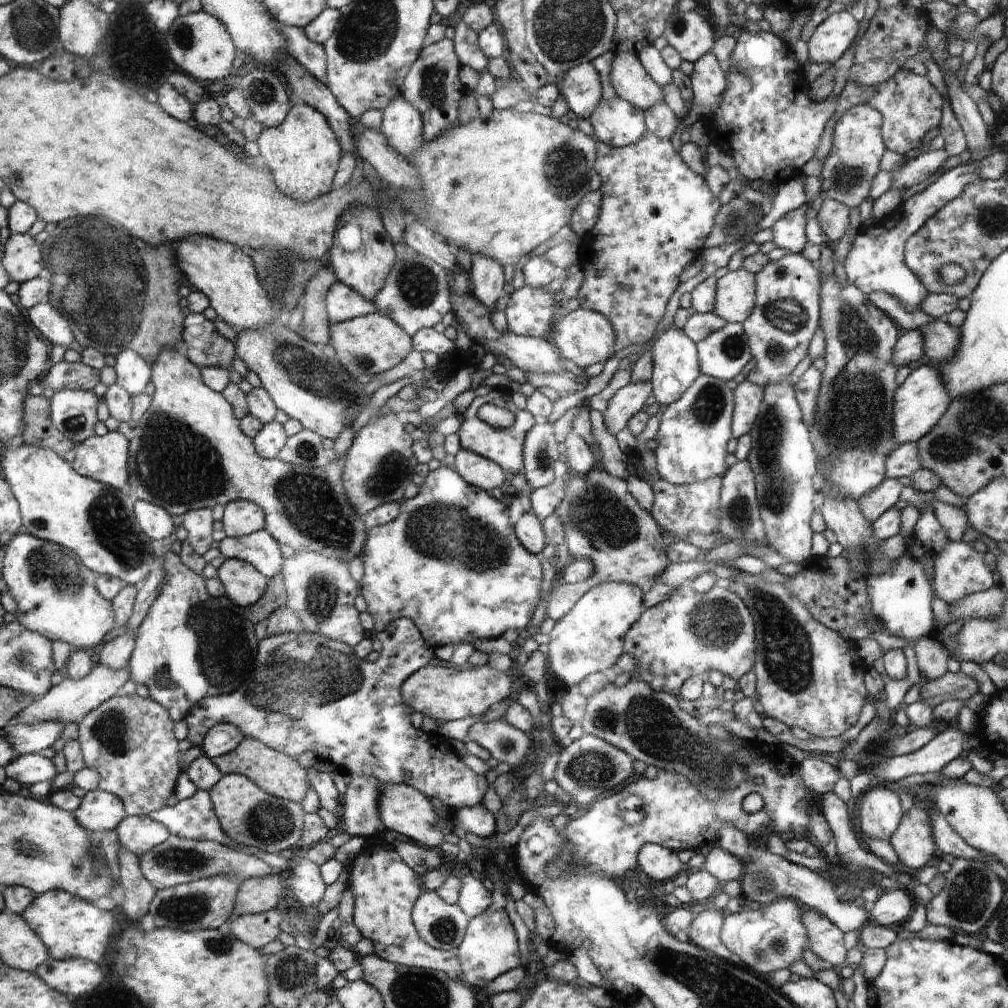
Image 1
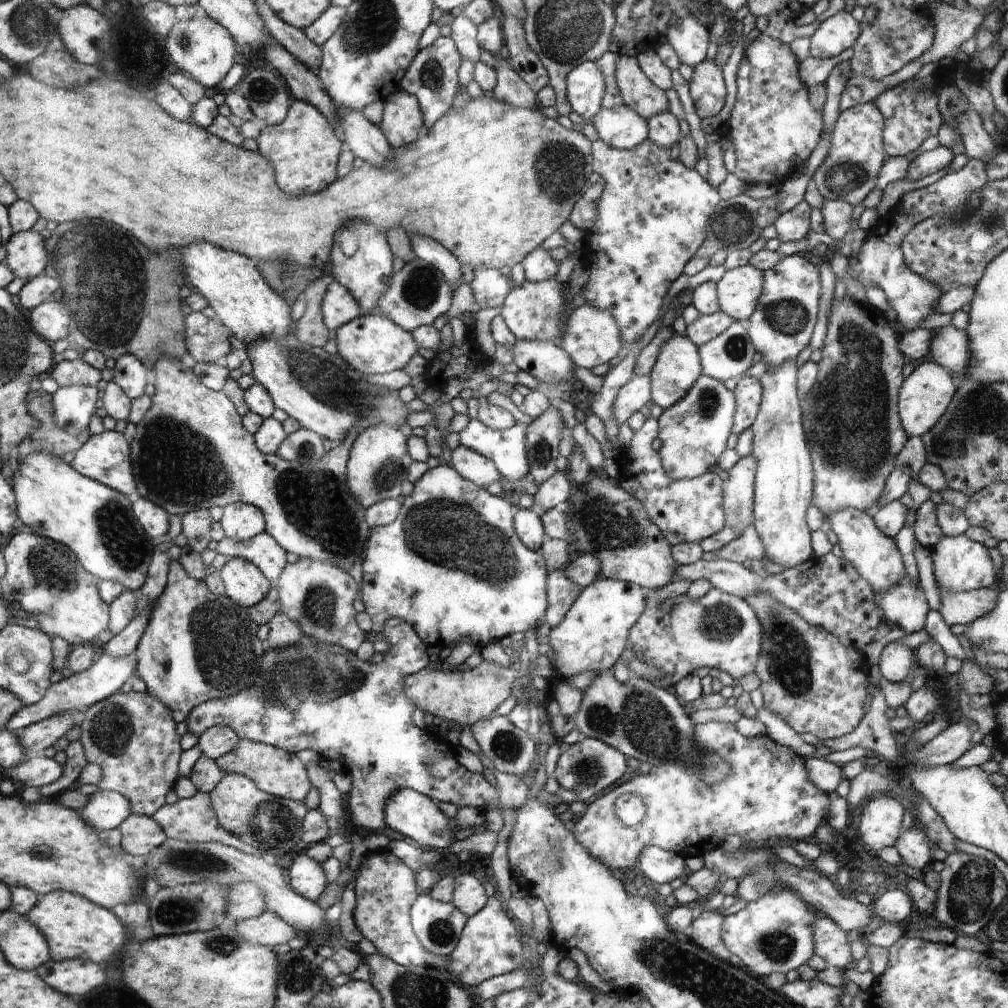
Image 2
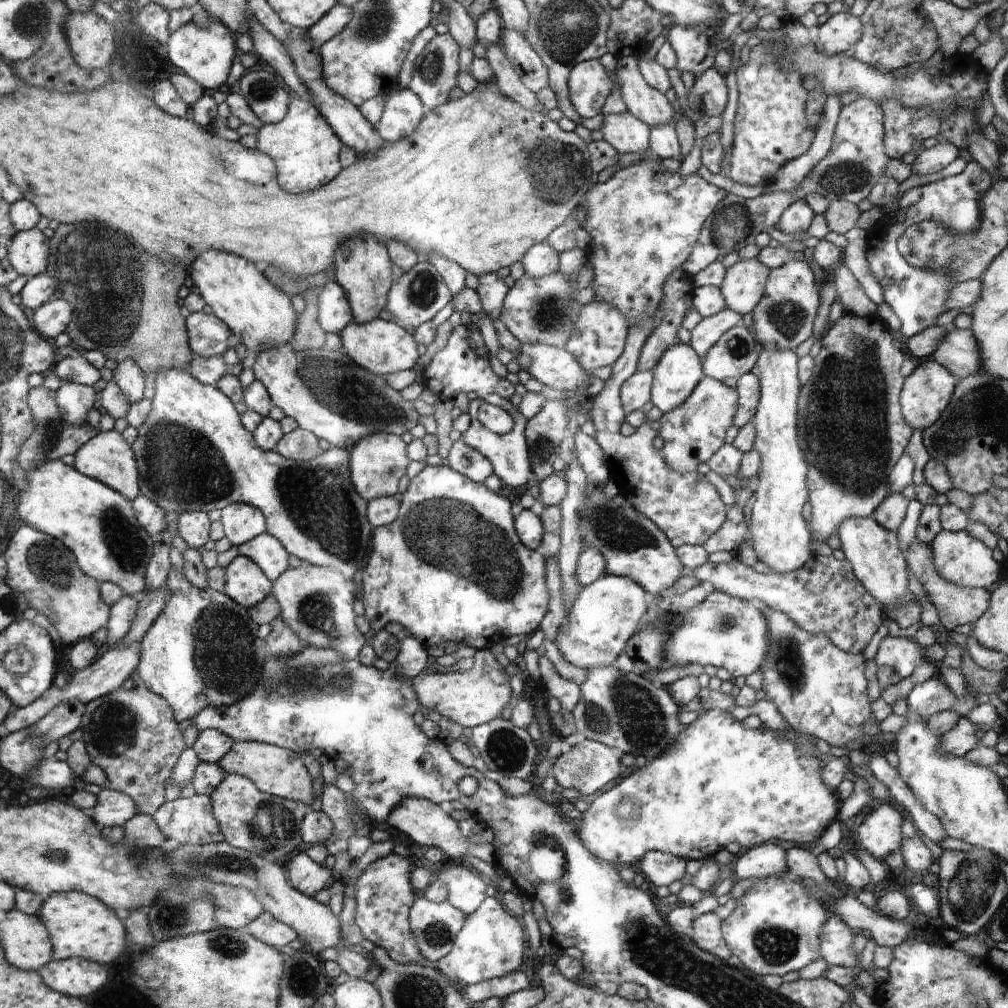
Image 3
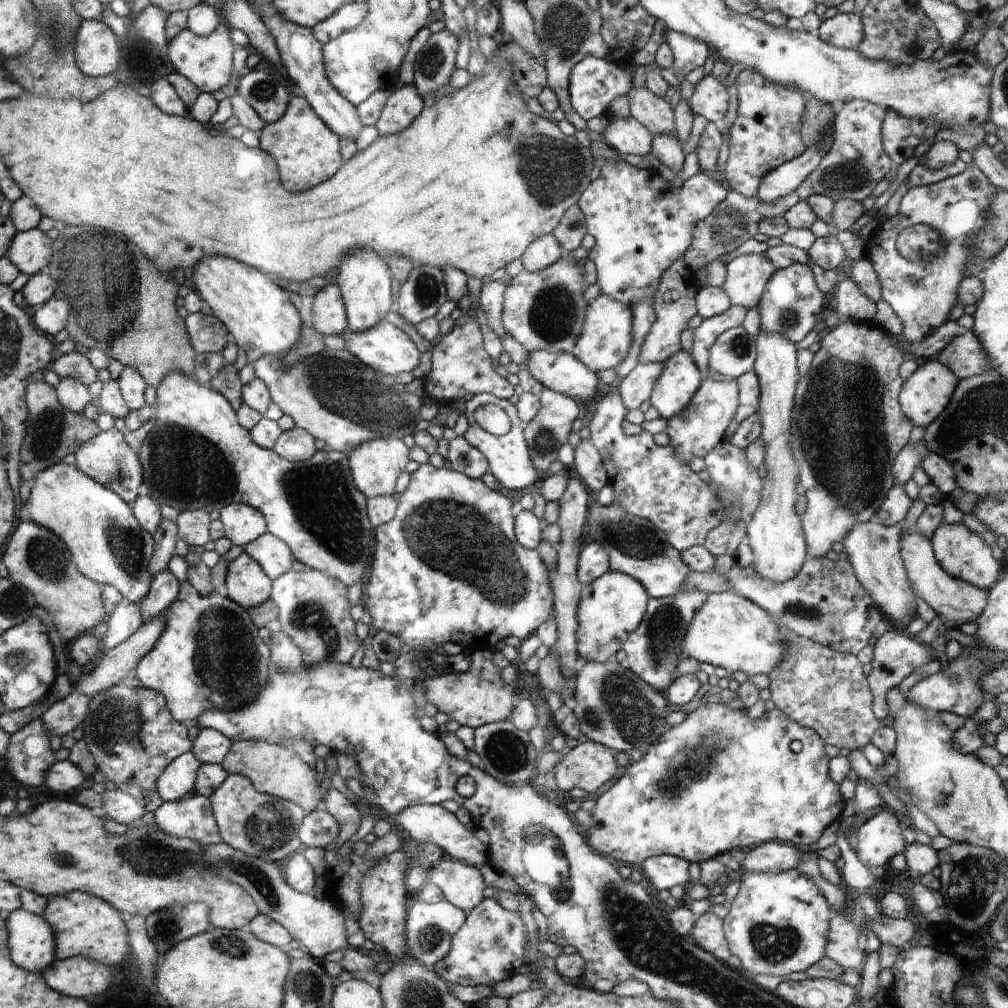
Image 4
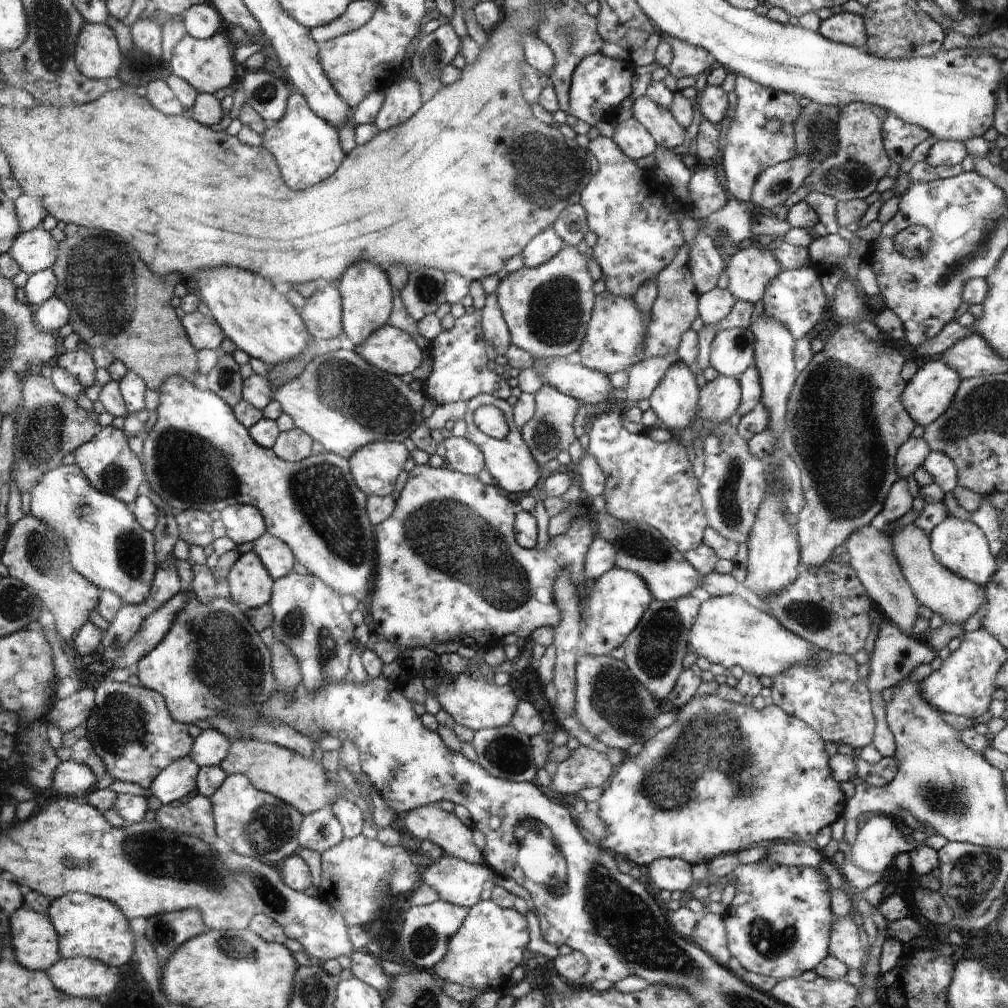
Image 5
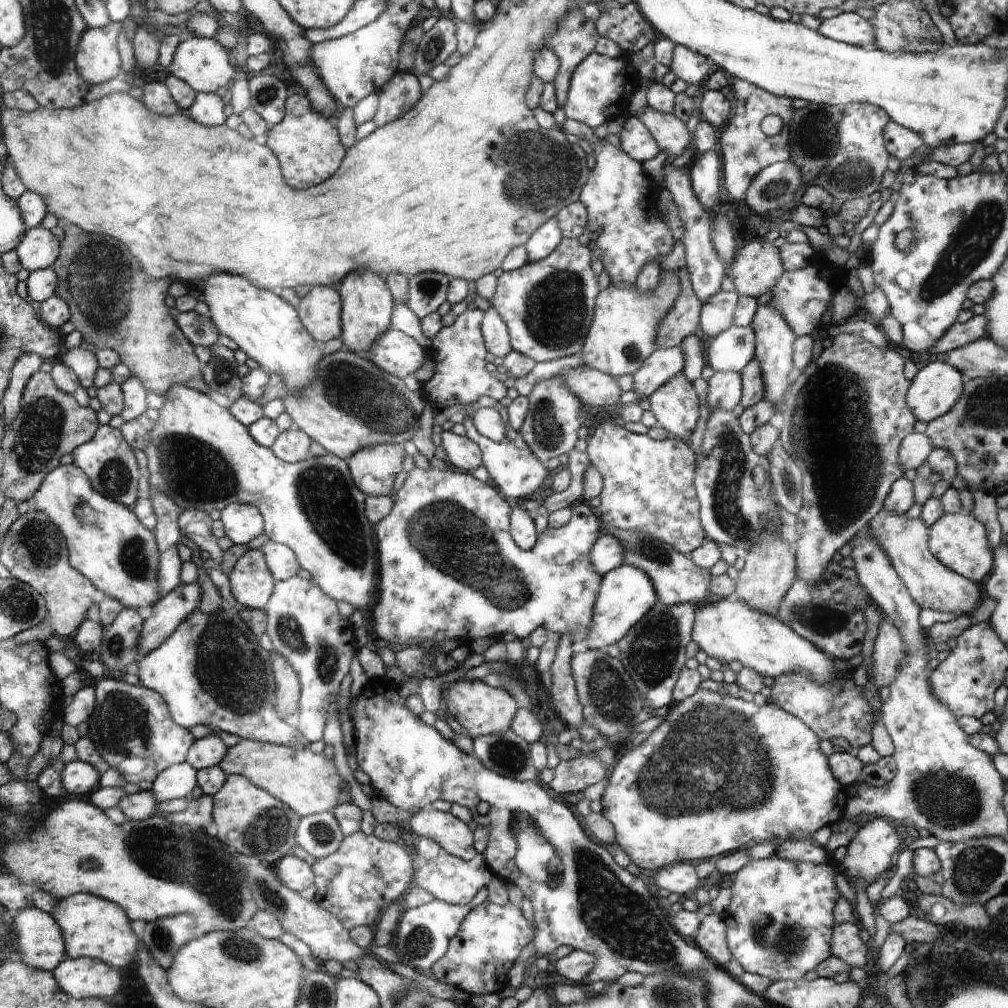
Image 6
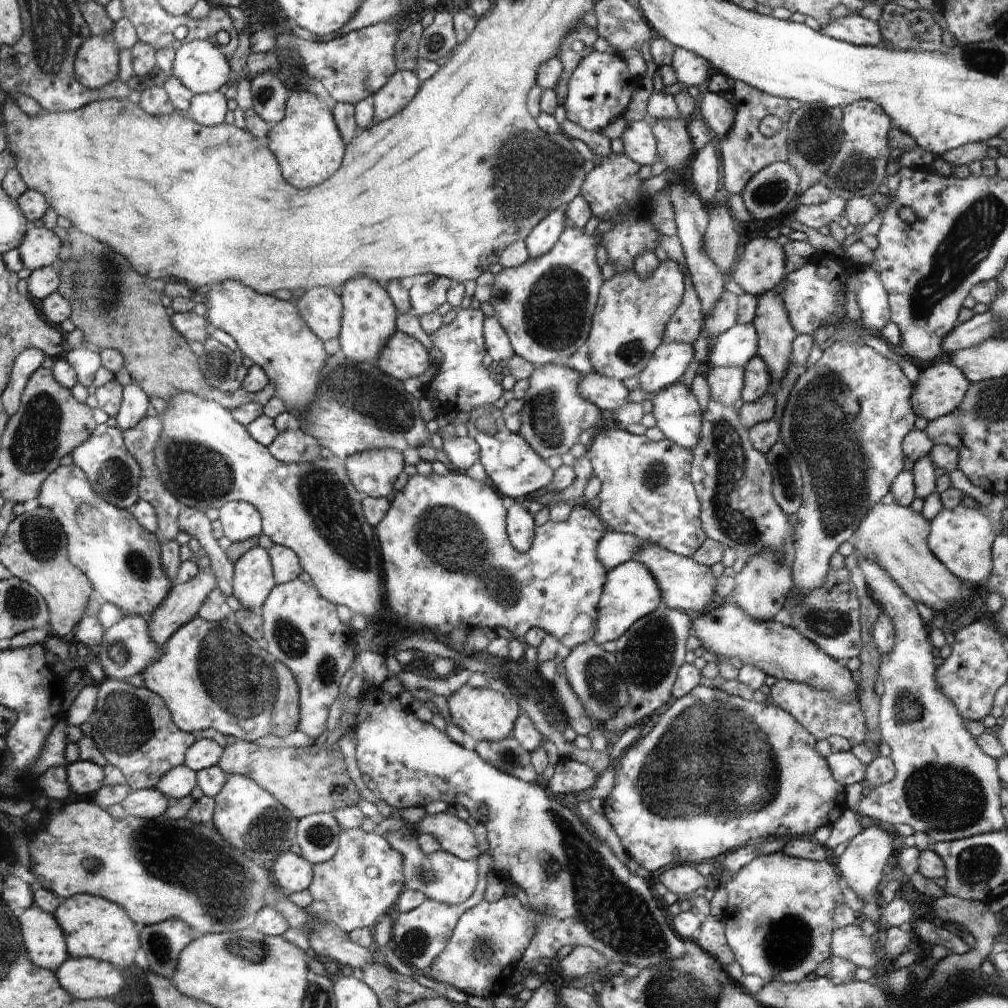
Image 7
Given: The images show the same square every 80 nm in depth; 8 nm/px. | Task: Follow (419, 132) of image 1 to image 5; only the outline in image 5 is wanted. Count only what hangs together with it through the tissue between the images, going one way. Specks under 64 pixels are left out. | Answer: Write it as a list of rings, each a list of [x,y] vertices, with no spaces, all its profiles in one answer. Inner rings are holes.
[[[412,76],[397,80],[385,91],[385,99],[376,115],[375,123],[379,131],[396,127],[414,117],[422,108],[420,84]]]

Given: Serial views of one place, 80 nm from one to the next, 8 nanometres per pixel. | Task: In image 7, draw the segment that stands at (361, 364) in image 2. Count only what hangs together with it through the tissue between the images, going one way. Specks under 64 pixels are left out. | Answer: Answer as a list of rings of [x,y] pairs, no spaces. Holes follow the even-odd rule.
[[[395,332],[380,351],[376,364],[384,373],[403,382],[428,368],[428,351],[412,336]]]

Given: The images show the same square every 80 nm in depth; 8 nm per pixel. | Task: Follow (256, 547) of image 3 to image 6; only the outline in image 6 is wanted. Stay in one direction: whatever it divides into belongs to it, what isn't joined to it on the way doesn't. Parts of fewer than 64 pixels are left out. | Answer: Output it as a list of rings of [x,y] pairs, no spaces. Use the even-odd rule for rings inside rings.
[[[268,540],[260,550],[264,552],[267,564],[276,581],[280,582],[296,575],[299,561],[295,556],[295,551],[288,548],[288,545]]]

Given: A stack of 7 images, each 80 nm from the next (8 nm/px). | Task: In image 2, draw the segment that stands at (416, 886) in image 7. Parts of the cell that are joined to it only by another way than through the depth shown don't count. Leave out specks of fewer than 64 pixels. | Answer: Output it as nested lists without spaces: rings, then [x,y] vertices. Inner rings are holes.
[[[464,873],[455,879],[455,891],[451,902],[467,917],[474,916],[478,911],[482,911],[487,906],[489,898],[483,884],[476,876]]]

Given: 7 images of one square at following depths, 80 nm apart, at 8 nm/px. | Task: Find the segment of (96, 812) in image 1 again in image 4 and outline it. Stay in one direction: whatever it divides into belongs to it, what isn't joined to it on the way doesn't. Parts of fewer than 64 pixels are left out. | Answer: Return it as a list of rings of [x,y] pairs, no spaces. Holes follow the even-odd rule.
[[[130,789],[107,790],[104,796],[105,807],[109,814],[108,820],[114,819],[116,822],[130,826],[146,813],[146,797],[139,798]]]

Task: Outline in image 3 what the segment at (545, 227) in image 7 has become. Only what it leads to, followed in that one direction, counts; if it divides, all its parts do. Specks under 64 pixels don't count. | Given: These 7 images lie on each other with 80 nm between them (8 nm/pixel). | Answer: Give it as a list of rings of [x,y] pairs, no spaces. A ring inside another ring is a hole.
[[[546,241],[536,243],[521,260],[525,274],[532,278],[542,278],[559,270],[559,252]]]

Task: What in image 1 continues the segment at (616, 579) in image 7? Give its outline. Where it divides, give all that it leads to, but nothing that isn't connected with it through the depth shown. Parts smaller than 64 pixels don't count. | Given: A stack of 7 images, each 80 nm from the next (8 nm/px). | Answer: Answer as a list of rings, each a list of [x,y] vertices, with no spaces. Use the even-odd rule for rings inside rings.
[[[607,582],[591,588],[578,603],[575,604],[567,615],[555,622],[549,633],[547,664],[555,676],[564,683],[564,687],[575,690],[575,684],[582,682],[586,676],[596,672],[610,673],[616,662],[624,654],[623,646],[626,642],[626,634],[632,626],[638,622],[643,614],[644,603],[642,587],[632,583]]]

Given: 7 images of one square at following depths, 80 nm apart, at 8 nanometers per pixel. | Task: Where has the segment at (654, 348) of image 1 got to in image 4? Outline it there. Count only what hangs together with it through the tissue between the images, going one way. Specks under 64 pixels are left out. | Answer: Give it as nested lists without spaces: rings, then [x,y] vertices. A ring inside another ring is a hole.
[[[680,351],[663,362],[662,374],[652,391],[650,402],[666,420],[682,414],[703,382],[700,371],[689,353]]]

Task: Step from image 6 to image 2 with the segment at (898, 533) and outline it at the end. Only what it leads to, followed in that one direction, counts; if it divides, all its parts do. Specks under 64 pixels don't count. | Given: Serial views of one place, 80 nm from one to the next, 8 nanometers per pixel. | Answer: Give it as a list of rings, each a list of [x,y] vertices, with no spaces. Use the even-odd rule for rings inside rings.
[[[939,588],[941,592],[941,605],[939,612],[944,619],[944,622],[950,626],[956,626],[956,624],[969,625],[974,622],[976,618],[986,616],[991,610],[995,610],[996,598],[999,598],[998,592],[992,590],[992,588],[974,589],[959,593],[956,591],[944,591]]]

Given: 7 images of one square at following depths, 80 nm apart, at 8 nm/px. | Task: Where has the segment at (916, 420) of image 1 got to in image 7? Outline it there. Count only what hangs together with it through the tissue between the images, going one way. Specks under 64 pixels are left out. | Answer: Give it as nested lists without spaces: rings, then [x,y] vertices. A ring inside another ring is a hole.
[[[936,360],[920,372],[911,403],[915,412],[930,422],[952,412],[971,383],[956,365]]]

